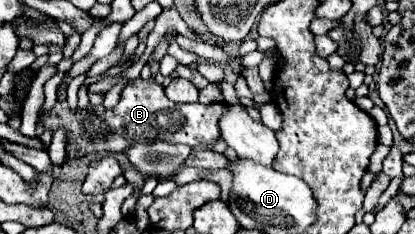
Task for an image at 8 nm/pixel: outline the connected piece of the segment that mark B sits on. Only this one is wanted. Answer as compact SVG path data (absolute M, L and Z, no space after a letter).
M155 78L131 80L121 90L121 100L115 108L107 110L103 106L87 106L71 110L63 100L55 104L51 110L43 110L39 120L45 130L57 132L59 128L67 128L67 158L81 158L95 152L125 152L133 142L151 142L163 140L169 144L189 144L193 148L209 148L215 140L219 140L219 118L225 112L225 104L175 104L171 102L163 86L155 82Z

